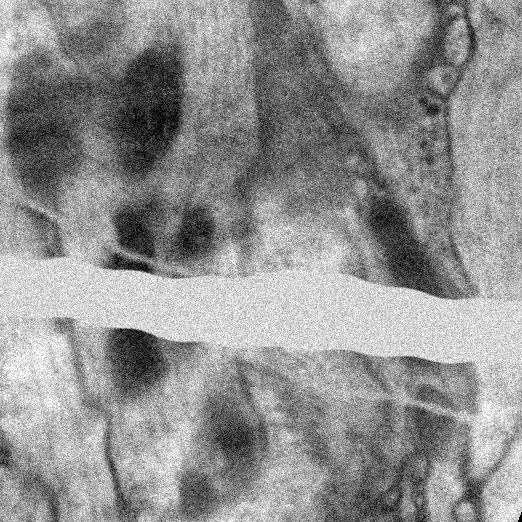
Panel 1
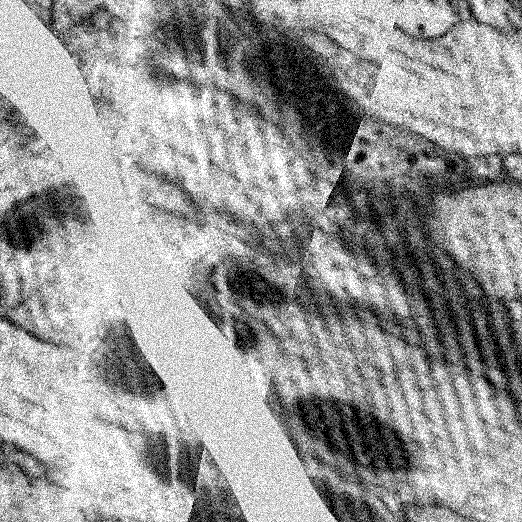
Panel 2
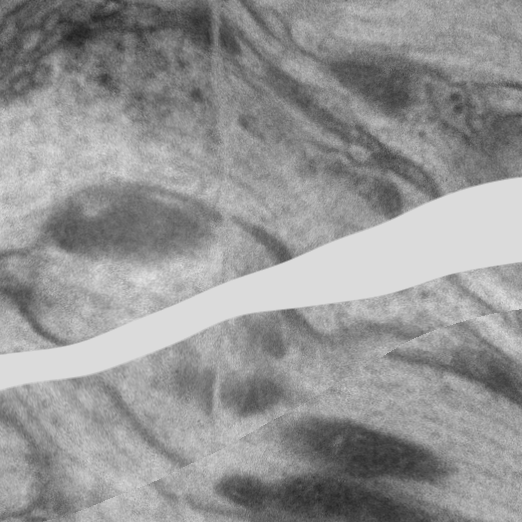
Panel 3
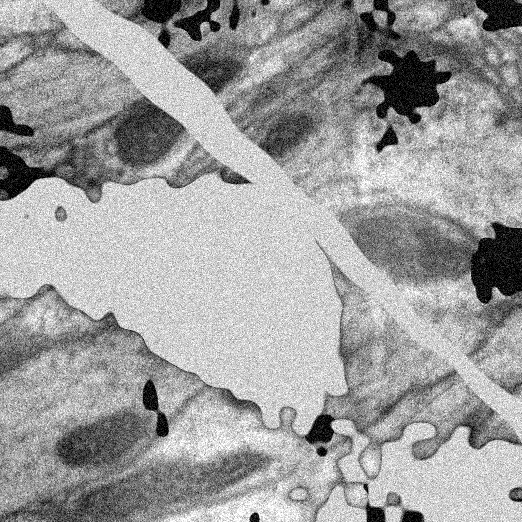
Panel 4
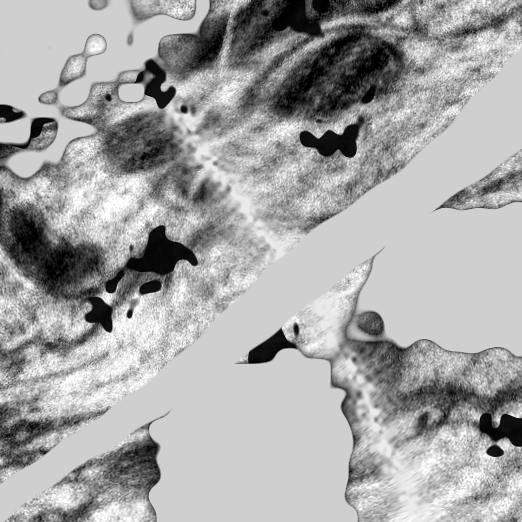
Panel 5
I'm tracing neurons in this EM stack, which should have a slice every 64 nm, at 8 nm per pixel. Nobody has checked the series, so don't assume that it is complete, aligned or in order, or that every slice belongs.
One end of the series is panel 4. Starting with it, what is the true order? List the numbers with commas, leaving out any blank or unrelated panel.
4, 3, 1, 2, 5

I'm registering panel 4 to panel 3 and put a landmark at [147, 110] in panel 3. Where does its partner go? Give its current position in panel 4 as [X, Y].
[408, 130]

